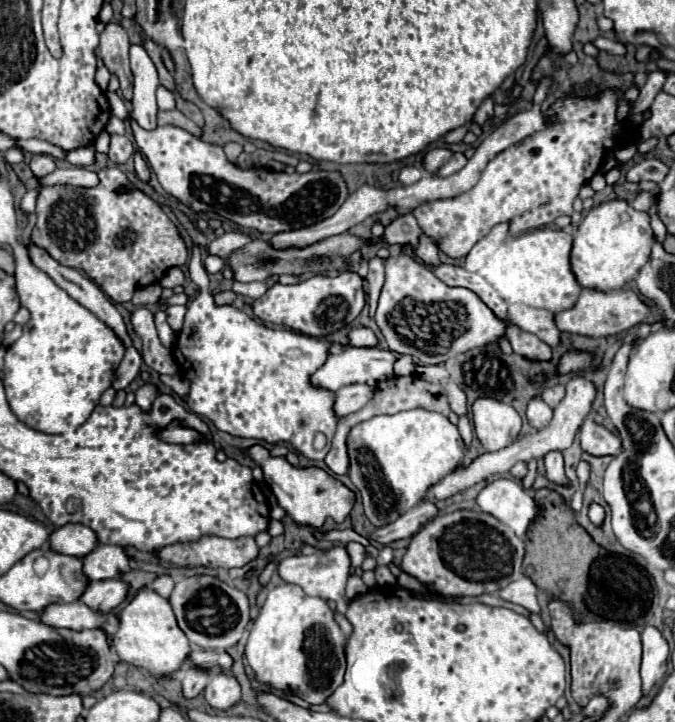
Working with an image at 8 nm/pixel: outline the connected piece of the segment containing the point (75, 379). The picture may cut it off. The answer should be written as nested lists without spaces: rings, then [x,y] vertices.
[[[14,241],[10,243],[16,259],[16,289],[22,307],[30,311],[30,321],[24,325],[22,337],[10,345],[4,353],[4,389],[12,411],[28,427],[44,433],[62,433],[68,427],[82,425],[90,411],[98,405],[100,395],[112,385],[112,375],[124,357],[124,347],[110,327],[106,327],[94,313],[74,301],[64,289],[60,289],[44,271],[30,263],[26,249]]]

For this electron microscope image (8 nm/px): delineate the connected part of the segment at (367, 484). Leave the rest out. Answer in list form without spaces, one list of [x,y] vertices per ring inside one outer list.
[[[410,409],[396,415],[378,415],[352,427],[348,435],[350,481],[358,489],[364,515],[374,527],[396,521],[414,509],[444,475],[454,471],[464,457],[464,441],[444,415]]]

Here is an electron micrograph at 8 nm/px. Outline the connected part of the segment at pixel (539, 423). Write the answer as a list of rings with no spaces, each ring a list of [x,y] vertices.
[[[534,397],[530,403],[528,403],[528,409],[526,409],[526,417],[528,417],[528,423],[534,427],[534,429],[544,429],[550,419],[552,419],[552,409],[542,403],[540,397]]]

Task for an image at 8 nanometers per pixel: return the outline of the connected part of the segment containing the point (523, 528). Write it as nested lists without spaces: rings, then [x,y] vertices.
[[[496,479],[486,485],[476,497],[482,511],[506,523],[518,537],[524,539],[530,523],[538,517],[536,501],[514,479]]]

